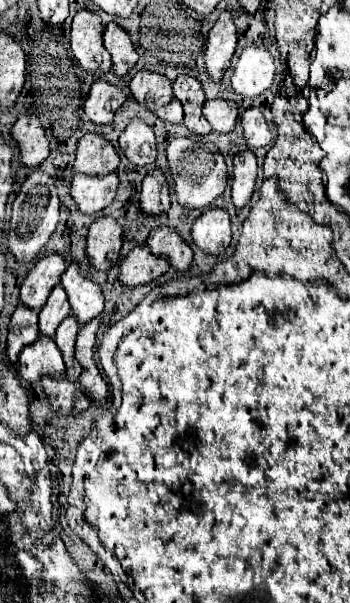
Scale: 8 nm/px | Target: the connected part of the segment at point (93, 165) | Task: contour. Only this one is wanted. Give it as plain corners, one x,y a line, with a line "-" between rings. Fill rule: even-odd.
91,132
79,140
77,156
73,162
75,172
97,176
97,174
109,174
117,170
117,166
119,166
119,154
113,148
113,144
105,140
101,134

